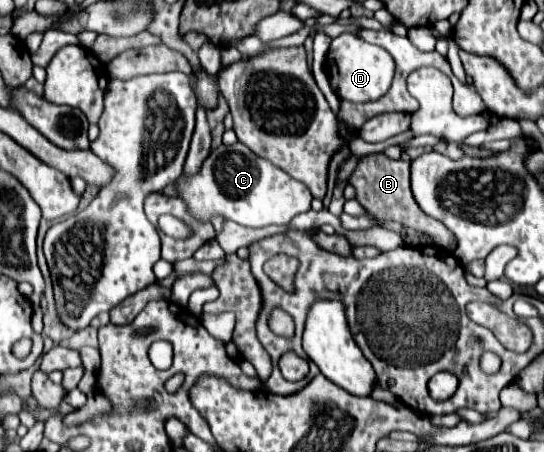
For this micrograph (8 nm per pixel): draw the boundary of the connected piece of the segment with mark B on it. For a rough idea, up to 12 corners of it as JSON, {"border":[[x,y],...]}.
{"border":[[367,155],[349,179],[379,221],[443,247],[453,233],[415,203],[409,161]]}

